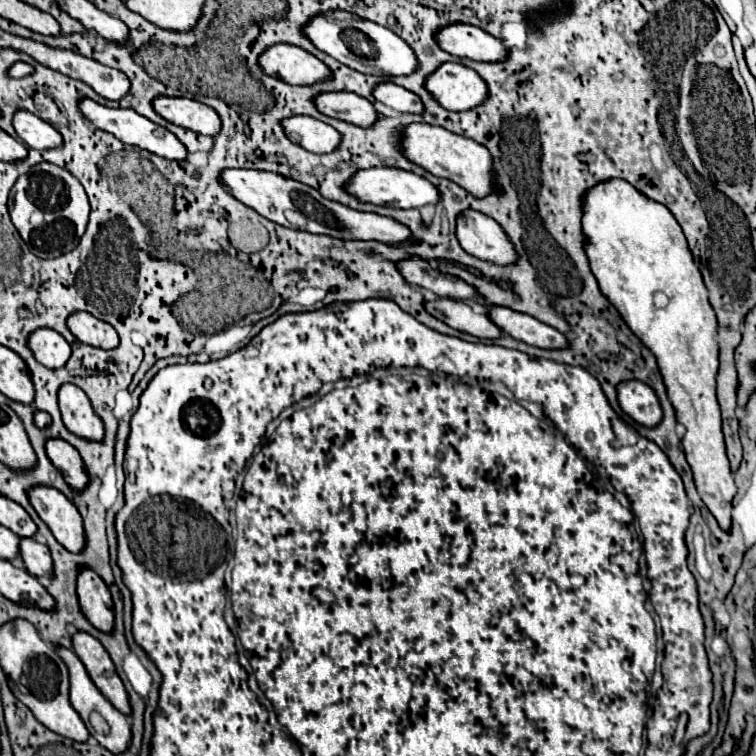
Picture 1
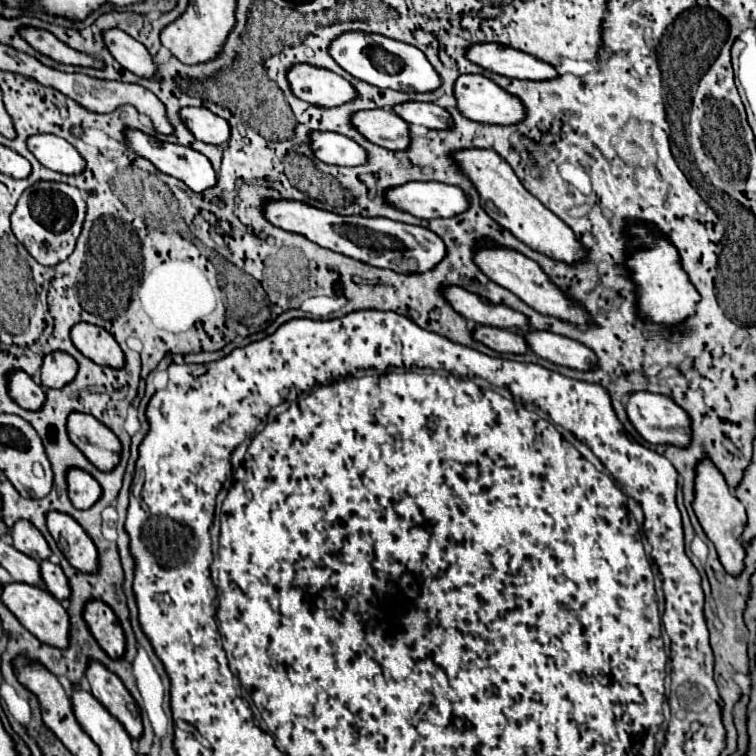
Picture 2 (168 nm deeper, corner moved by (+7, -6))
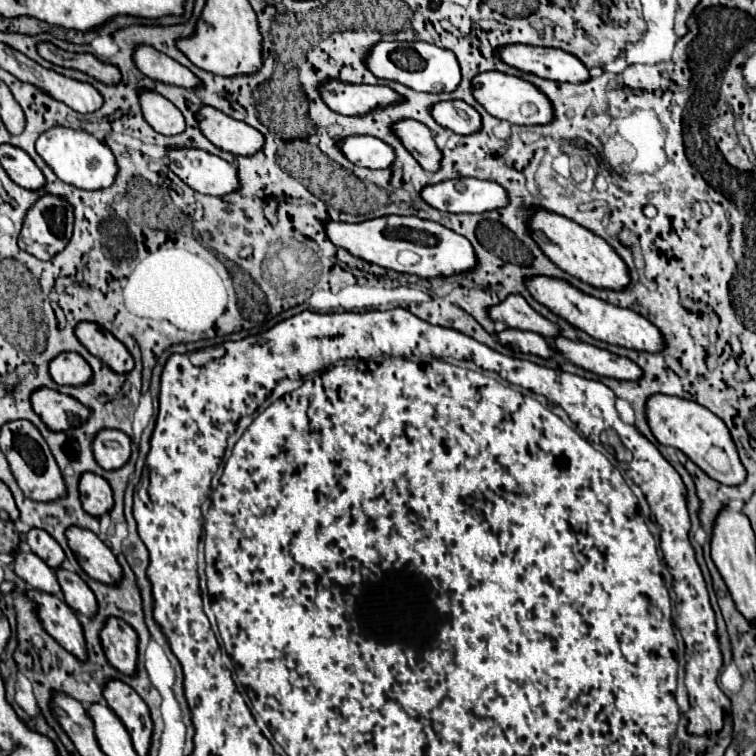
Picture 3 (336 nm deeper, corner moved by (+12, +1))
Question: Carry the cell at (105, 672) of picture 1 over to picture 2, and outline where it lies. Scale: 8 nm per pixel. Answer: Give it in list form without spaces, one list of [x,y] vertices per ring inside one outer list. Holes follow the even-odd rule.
[[[89,659],[89,663],[87,663],[85,677],[91,685],[93,697],[97,697],[97,701],[103,703],[105,709],[115,719],[121,721],[121,725],[127,729],[127,733],[133,739],[139,739],[143,733],[141,713],[139,713],[135,699],[121,683],[121,679],[115,673],[111,673],[103,663],[93,661],[93,659]]]

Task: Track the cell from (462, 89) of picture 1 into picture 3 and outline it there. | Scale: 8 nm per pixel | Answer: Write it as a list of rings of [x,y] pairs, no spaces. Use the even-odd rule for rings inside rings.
[[[482,72],[472,80],[472,88],[474,88],[474,96],[476,100],[496,118],[506,120],[510,124],[518,124],[518,126],[544,126],[548,122],[552,122],[554,118],[554,106],[550,102],[550,98],[540,92],[534,84],[510,76],[510,74],[502,74],[502,72]]]

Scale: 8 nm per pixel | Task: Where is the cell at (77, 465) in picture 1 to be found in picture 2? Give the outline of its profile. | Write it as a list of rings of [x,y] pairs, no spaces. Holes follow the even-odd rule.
[[[69,469],[65,479],[69,499],[77,509],[89,509],[101,497],[101,485],[83,469]]]

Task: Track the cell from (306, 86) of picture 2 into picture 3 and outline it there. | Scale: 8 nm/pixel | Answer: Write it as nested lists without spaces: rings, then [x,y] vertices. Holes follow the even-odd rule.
[[[332,80],[322,88],[324,102],[340,114],[346,116],[364,116],[376,108],[386,108],[392,104],[404,102],[388,86],[364,86],[364,84],[342,84]]]

